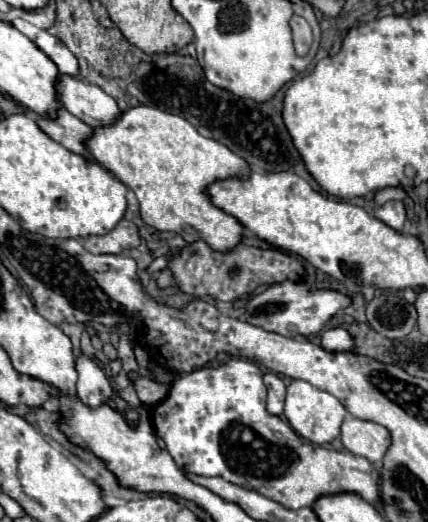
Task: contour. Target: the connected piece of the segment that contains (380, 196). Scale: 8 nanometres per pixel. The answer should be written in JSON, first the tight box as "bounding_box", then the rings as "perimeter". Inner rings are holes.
{"bounding_box":[374,187,406,205],"perimeter":[[[386,187],[386,189],[380,189],[380,191],[374,195],[374,203],[376,203],[376,205],[384,205],[386,201],[392,201],[392,199],[402,201],[404,197],[406,197],[406,193],[404,193],[402,187]]]}

